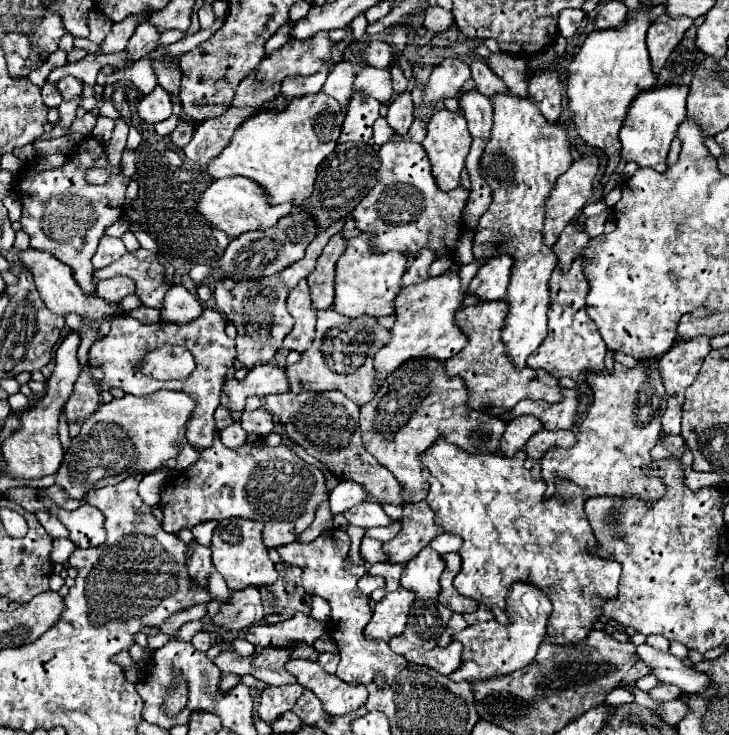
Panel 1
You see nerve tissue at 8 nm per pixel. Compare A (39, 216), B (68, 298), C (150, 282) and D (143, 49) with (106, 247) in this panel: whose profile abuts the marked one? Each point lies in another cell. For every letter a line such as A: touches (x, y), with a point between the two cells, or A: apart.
A: touches (95, 252)
B: apart
C: touches (110, 262)
D: apart

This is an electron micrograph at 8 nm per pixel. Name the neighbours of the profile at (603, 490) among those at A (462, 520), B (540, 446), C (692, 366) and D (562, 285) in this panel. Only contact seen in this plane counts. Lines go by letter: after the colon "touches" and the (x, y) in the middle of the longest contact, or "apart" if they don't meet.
A: touches (566, 481)
B: touches (561, 447)
C: touches (665, 392)
D: touches (594, 371)

